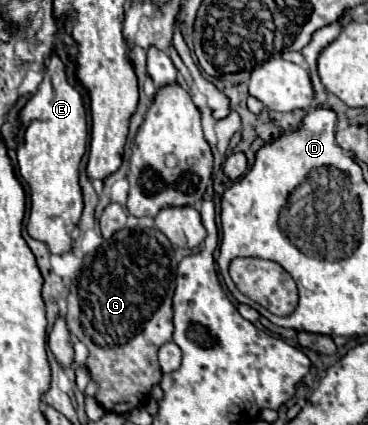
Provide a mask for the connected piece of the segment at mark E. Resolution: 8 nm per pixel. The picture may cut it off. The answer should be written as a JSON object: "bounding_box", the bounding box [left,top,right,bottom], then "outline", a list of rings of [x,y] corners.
{"bounding_box":[18,53,88,255],"outline":[[[52,53],[52,57],[46,63],[44,79],[40,83],[40,89],[32,95],[28,105],[20,113],[22,119],[22,135],[18,139],[18,167],[20,175],[30,187],[30,219],[26,225],[26,231],[32,239],[42,241],[52,255],[66,255],[72,253],[72,231],[78,225],[78,219],[84,209],[82,201],[82,187],[80,187],[80,161],[86,151],[86,137],[88,137],[88,125],[86,125],[86,111],[82,105],[80,93],[68,85],[64,63],[58,55]]]}

